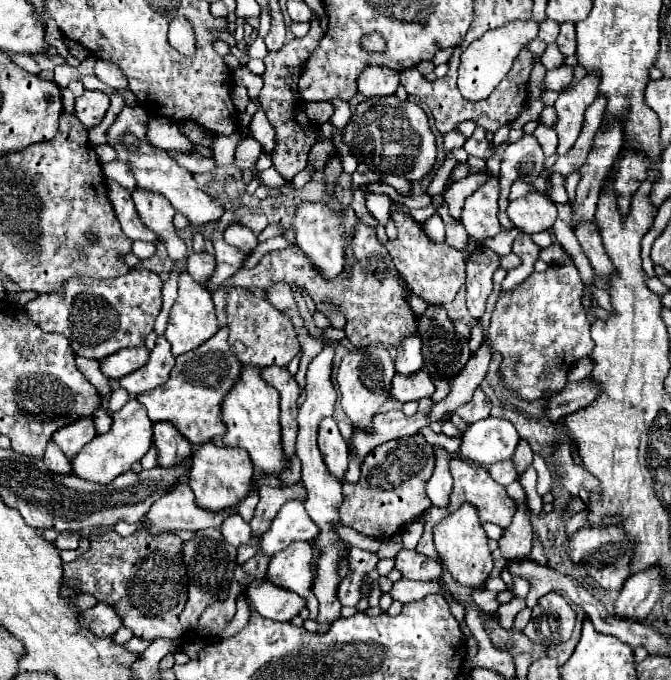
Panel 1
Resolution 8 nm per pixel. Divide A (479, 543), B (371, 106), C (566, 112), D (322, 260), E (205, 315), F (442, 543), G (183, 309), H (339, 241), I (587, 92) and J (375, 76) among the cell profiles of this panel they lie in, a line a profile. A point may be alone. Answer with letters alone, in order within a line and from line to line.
A F
B
C I
D H
E G
J

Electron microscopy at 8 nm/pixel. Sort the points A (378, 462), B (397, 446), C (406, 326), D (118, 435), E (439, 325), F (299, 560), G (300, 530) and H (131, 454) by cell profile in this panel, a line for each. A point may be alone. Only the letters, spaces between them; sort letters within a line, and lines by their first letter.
A B
C
D H
E
F
G

